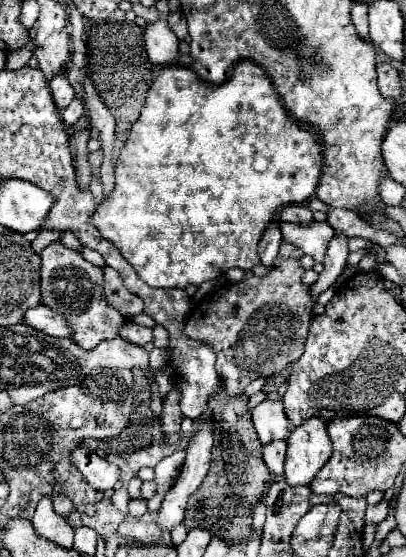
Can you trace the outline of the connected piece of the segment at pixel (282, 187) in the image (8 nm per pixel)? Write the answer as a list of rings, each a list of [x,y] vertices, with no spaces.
[[[254,62],[234,64],[232,74],[224,84],[206,84],[190,68],[184,68],[180,64],[170,64],[160,70],[158,78],[152,82],[146,94],[146,104],[142,108],[142,114],[132,126],[130,136],[116,162],[116,188],[108,196],[108,200],[104,200],[100,208],[94,212],[92,222],[100,230],[100,234],[120,250],[120,254],[132,264],[132,268],[138,272],[140,278],[154,280],[158,288],[186,288],[188,284],[202,284],[206,280],[224,276],[230,268],[236,266],[242,270],[250,270],[252,266],[260,264],[256,248],[268,222],[272,222],[284,206],[304,204],[312,200],[320,174],[322,174],[322,146],[316,132],[290,118],[290,114],[284,110],[278,92],[274,90],[266,72],[258,64]]]

